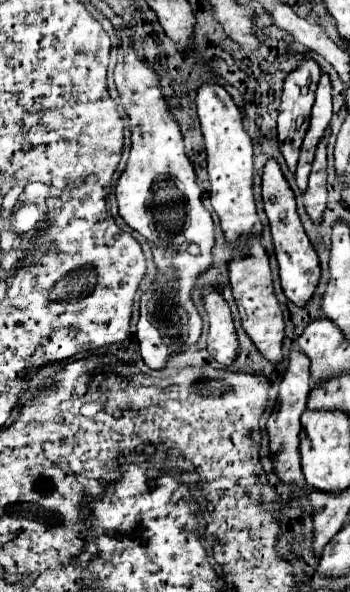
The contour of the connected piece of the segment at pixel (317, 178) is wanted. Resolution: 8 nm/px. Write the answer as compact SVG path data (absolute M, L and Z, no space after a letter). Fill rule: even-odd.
M330 128L324 132L322 140L318 142L308 188L302 194L306 212L308 212L308 216L312 216L314 222L320 222L322 212L326 208L326 142L328 142L328 136L330 136Z

